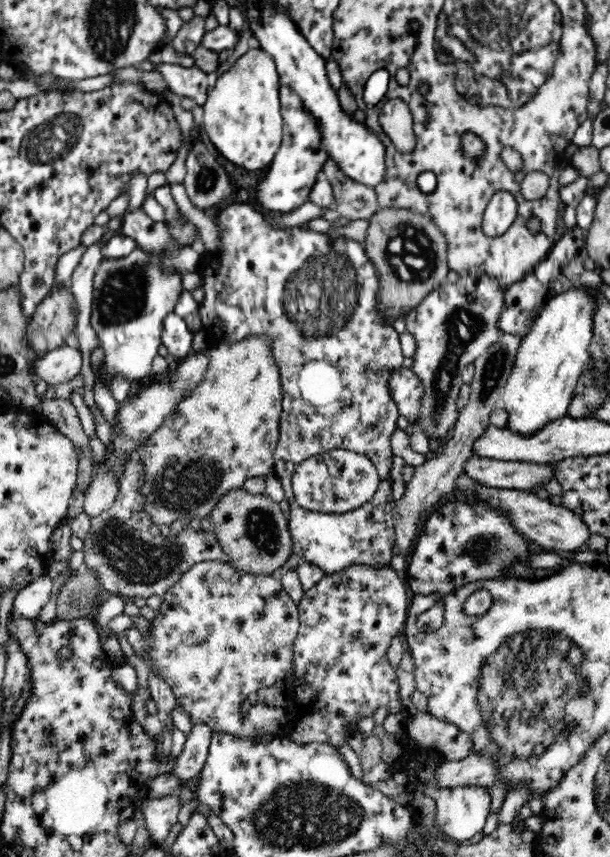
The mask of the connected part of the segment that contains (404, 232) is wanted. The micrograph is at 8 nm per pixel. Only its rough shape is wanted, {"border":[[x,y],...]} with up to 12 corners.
{"border":[[379,209],[366,257],[383,323],[406,318],[450,272],[428,215]]}

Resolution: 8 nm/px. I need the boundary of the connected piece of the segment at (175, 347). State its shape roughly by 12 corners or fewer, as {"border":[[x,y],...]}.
{"border":[[175,312],[162,320],[168,353],[183,359],[194,353],[194,333]]}

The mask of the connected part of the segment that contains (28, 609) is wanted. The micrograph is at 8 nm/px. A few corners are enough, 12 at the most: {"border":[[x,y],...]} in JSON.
{"border":[[46,572],[14,598],[16,619],[37,620],[52,596]]}

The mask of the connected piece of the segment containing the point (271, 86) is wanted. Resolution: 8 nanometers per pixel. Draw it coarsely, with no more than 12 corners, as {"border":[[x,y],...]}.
{"border":[[251,47],[216,79],[202,126],[258,175],[282,144],[272,56]]}

